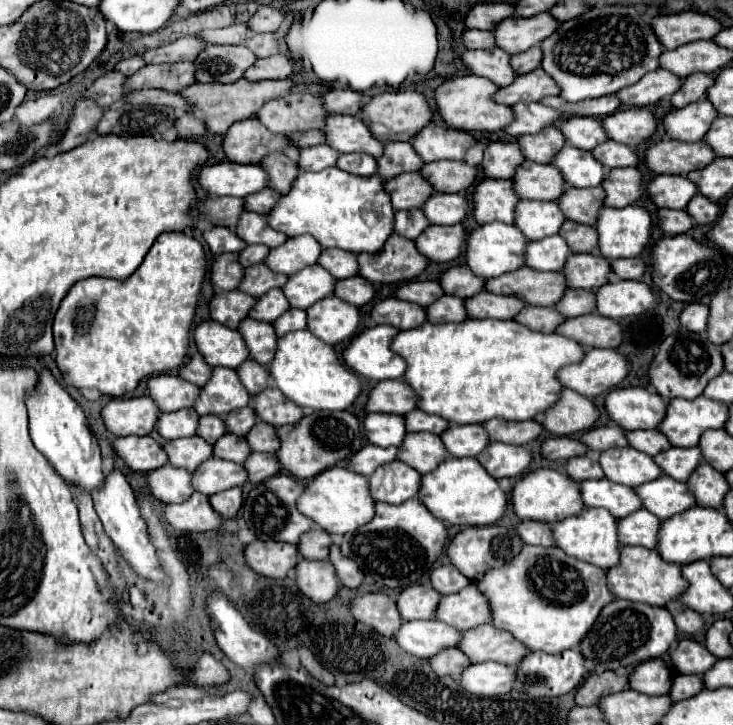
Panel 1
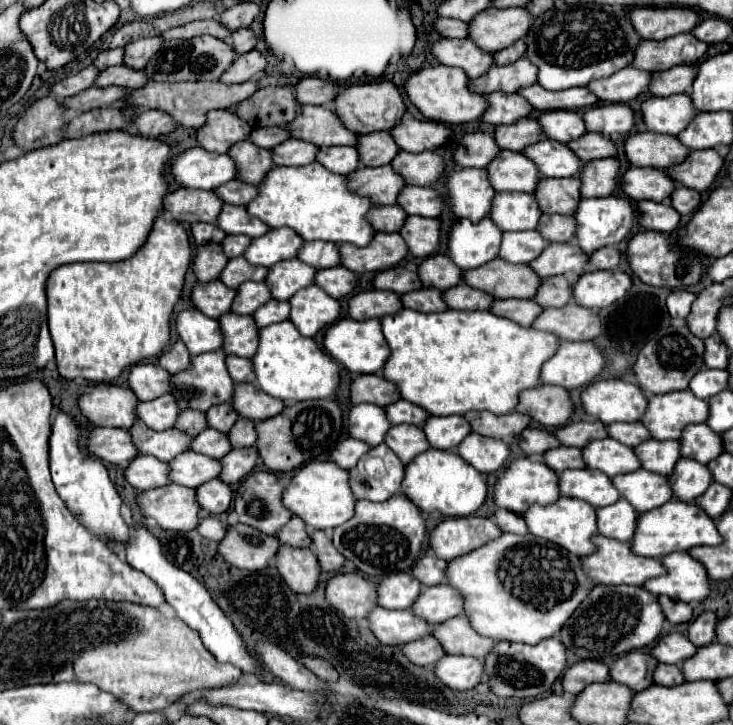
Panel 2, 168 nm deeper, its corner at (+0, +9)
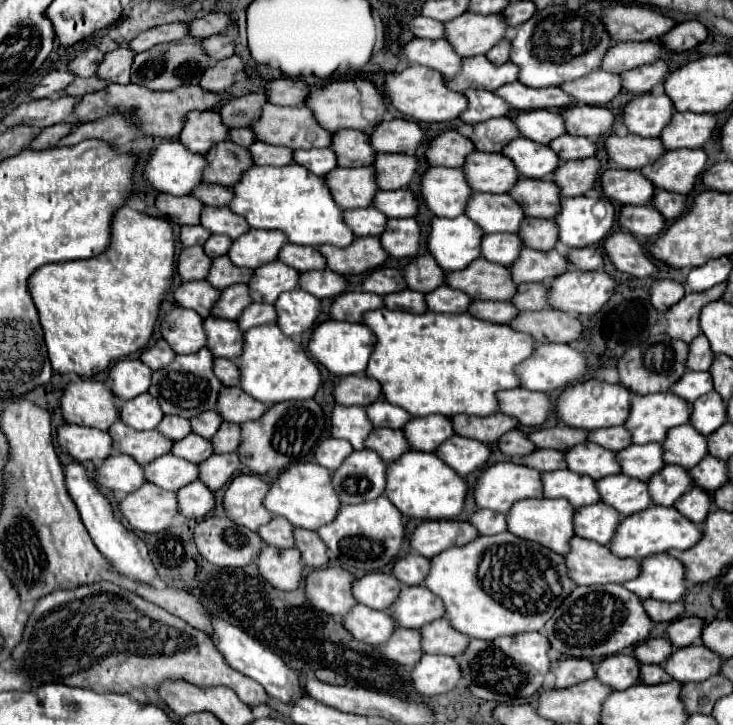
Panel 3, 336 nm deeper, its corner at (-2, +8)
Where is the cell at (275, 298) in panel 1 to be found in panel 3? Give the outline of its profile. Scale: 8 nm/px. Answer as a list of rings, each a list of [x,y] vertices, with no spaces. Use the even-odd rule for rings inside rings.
[[[235,284],[229,286],[221,292],[221,296],[217,298],[217,302],[211,308],[211,314],[217,318],[225,318],[225,320],[235,320],[245,306],[251,304],[249,298],[249,290],[245,284]]]

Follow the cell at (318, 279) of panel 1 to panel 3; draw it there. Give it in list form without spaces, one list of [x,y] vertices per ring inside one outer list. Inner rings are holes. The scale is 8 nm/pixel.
[[[273,260],[253,270],[253,276],[247,286],[249,286],[253,302],[273,304],[281,292],[297,288],[297,280],[299,280],[297,270],[289,268],[287,264],[279,260]]]

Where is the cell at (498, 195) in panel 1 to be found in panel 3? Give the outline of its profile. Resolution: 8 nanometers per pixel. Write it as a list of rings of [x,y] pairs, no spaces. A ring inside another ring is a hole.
[[[427,168],[421,174],[419,190],[427,208],[435,216],[443,218],[455,218],[463,214],[463,206],[471,196],[471,188],[467,186],[461,168]]]

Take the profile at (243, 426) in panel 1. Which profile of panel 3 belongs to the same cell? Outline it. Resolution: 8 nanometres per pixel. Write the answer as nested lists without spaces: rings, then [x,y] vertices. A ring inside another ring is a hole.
[[[211,410],[211,412],[205,412],[205,414],[199,414],[199,416],[191,418],[189,422],[191,422],[191,432],[193,434],[199,434],[203,438],[211,438],[219,430],[223,420],[219,420],[219,414],[215,414],[215,410]]]

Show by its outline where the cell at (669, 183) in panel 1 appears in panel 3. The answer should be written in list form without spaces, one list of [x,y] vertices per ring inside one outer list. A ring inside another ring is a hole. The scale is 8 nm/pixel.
[[[609,168],[601,172],[599,176],[603,194],[609,200],[615,200],[619,204],[635,204],[643,206],[651,202],[651,196],[655,194],[655,186],[639,174],[639,170],[617,170]]]

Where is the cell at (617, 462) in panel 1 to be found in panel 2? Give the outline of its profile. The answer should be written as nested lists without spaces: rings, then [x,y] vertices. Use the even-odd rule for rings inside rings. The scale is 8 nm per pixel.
[[[611,437],[591,441],[583,449],[583,453],[585,453],[585,463],[589,469],[599,469],[609,477],[641,469],[641,461],[635,449],[619,441],[613,441]]]

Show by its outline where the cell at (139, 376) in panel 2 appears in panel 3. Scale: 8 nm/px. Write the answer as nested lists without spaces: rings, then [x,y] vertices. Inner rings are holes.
[[[123,358],[109,370],[109,388],[121,400],[131,400],[151,386],[151,368],[137,358]]]

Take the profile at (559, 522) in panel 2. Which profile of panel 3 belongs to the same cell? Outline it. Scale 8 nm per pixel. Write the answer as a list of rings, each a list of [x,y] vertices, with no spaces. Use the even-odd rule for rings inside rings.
[[[531,498],[531,500],[517,500],[511,510],[507,512],[507,530],[519,538],[537,542],[557,554],[567,554],[569,540],[573,538],[571,514],[575,514],[573,506],[567,506],[563,498],[547,500],[547,498]]]

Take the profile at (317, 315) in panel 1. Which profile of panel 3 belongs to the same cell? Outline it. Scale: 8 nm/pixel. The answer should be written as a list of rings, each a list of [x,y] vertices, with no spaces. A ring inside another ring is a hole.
[[[297,288],[279,294],[273,306],[277,312],[277,326],[283,330],[283,334],[299,336],[315,324],[321,302],[305,290]]]

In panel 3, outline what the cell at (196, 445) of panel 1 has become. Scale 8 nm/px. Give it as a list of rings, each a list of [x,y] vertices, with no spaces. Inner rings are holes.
[[[119,420],[107,432],[111,434],[113,450],[131,456],[141,466],[155,460],[157,456],[167,454],[173,444],[169,438],[163,438],[163,434],[159,434],[157,430],[137,432],[137,430],[131,430],[129,426],[123,426],[123,422]]]

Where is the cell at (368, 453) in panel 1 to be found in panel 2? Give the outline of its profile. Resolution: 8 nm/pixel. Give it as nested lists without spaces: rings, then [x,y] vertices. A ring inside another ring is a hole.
[[[345,439],[341,441],[333,451],[331,451],[331,459],[337,461],[337,465],[341,465],[343,469],[353,469],[357,465],[357,461],[369,453],[371,445],[367,445],[365,441],[359,439]]]

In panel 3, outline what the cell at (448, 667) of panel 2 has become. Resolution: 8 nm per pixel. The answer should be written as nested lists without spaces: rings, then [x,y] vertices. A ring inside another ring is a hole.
[[[423,654],[421,660],[411,668],[411,686],[423,696],[445,694],[455,688],[459,680],[459,664],[455,658],[443,658]]]

